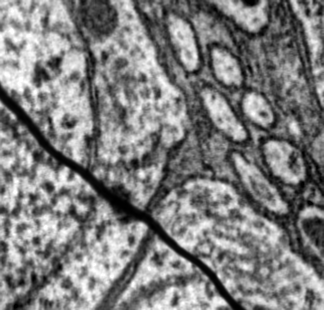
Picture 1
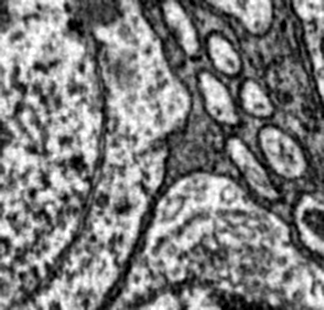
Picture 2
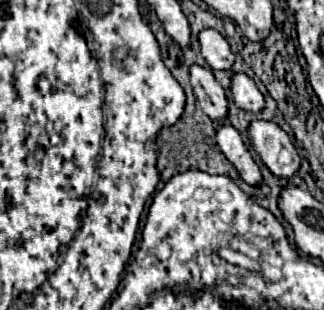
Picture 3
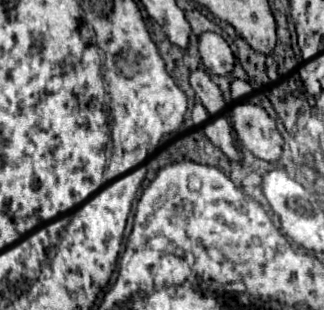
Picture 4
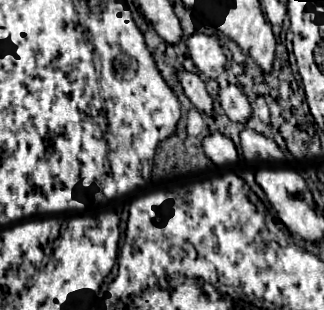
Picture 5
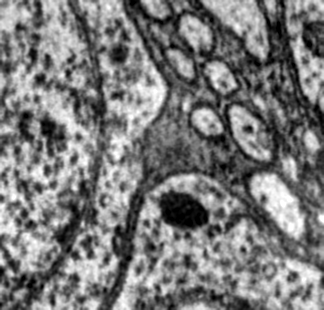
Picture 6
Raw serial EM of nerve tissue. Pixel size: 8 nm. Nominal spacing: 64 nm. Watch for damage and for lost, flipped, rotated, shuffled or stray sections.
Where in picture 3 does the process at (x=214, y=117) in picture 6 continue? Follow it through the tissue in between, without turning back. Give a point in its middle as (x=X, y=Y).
(x=229, y=140)

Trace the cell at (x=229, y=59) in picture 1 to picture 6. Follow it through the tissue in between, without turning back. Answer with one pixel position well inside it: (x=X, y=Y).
(x=200, y=36)

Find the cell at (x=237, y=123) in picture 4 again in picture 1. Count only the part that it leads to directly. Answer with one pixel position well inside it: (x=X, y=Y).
(x=287, y=162)

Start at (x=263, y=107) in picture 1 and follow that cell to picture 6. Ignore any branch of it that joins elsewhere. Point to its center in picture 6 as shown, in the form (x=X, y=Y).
(x=222, y=79)

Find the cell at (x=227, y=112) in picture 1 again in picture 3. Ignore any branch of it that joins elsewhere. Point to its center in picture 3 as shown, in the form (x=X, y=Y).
(x=212, y=97)

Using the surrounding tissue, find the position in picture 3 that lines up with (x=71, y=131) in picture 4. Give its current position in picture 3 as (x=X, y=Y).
(x=64, y=122)

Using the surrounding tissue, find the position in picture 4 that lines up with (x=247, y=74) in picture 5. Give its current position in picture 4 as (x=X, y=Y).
(x=249, y=65)

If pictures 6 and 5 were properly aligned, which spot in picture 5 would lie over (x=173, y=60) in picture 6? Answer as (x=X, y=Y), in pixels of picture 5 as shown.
(x=177, y=76)

